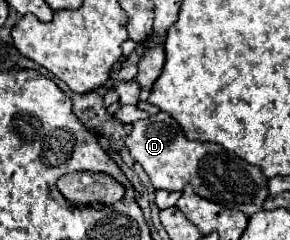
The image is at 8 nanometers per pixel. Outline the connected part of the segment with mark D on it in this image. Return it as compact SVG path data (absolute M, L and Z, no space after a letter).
M157 112L147 120L133 124L133 132L125 138L125 144L157 190L163 188L169 192L183 192L185 184L191 184L201 198L217 202L229 210L241 210L247 216L263 210L263 202L269 196L267 178L257 166L247 164L221 144L187 140L181 126L165 112Z

